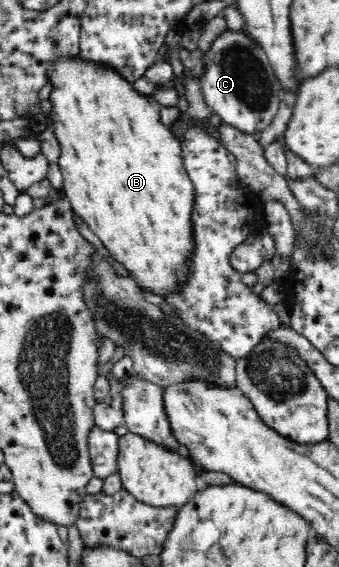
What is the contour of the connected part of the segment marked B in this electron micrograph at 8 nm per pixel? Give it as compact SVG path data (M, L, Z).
M61 54L53 58L44 75L46 75L46 83L51 83L51 95L48 98L51 109L49 109L49 115L46 115L46 120L51 121L51 129L53 129L57 145L59 145L59 159L55 164L62 173L62 189L69 204L73 211L87 223L89 229L99 237L111 257L123 265L130 273L130 277L135 280L141 289L163 297L167 292L178 288L186 278L187 263L191 259L190 251L192 250L190 217L193 199L195 199L195 189L183 166L181 143L173 135L170 127L162 122L160 116L160 107L162 105L157 103L152 95L141 94L141 92L137 91L133 86L133 82L127 80L119 72L119 68L97 60L85 60L81 54L71 56Z

